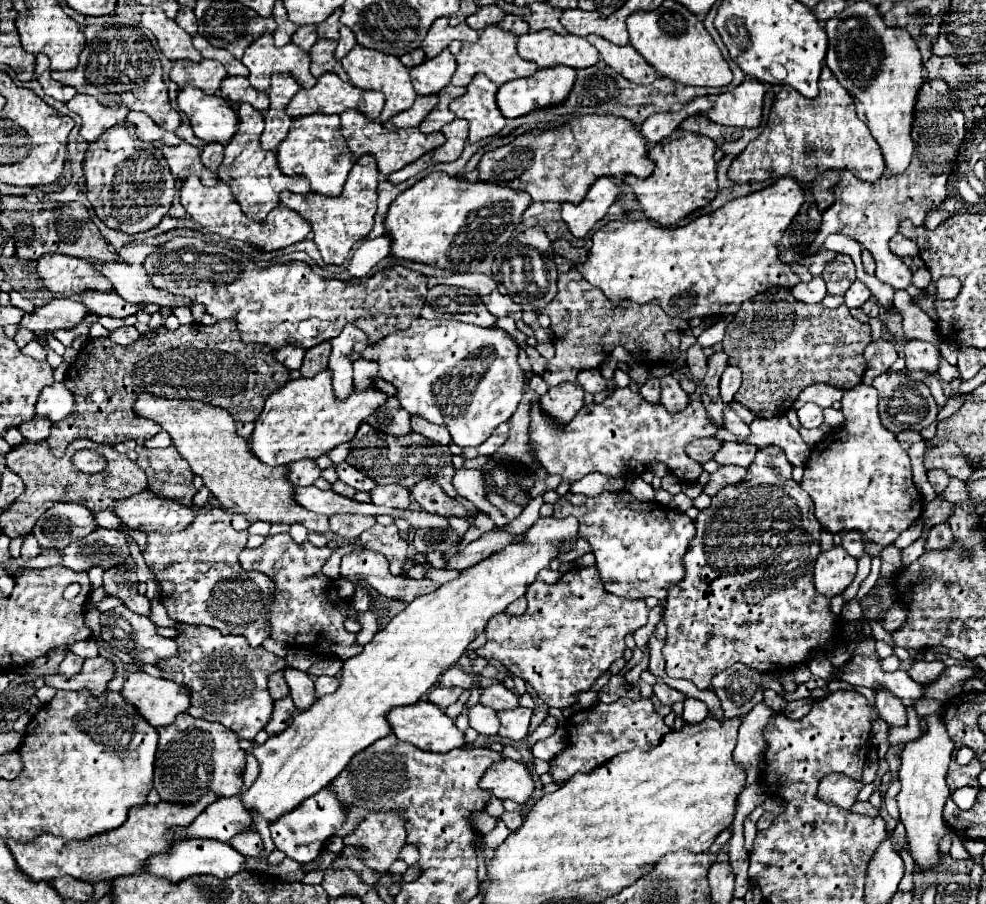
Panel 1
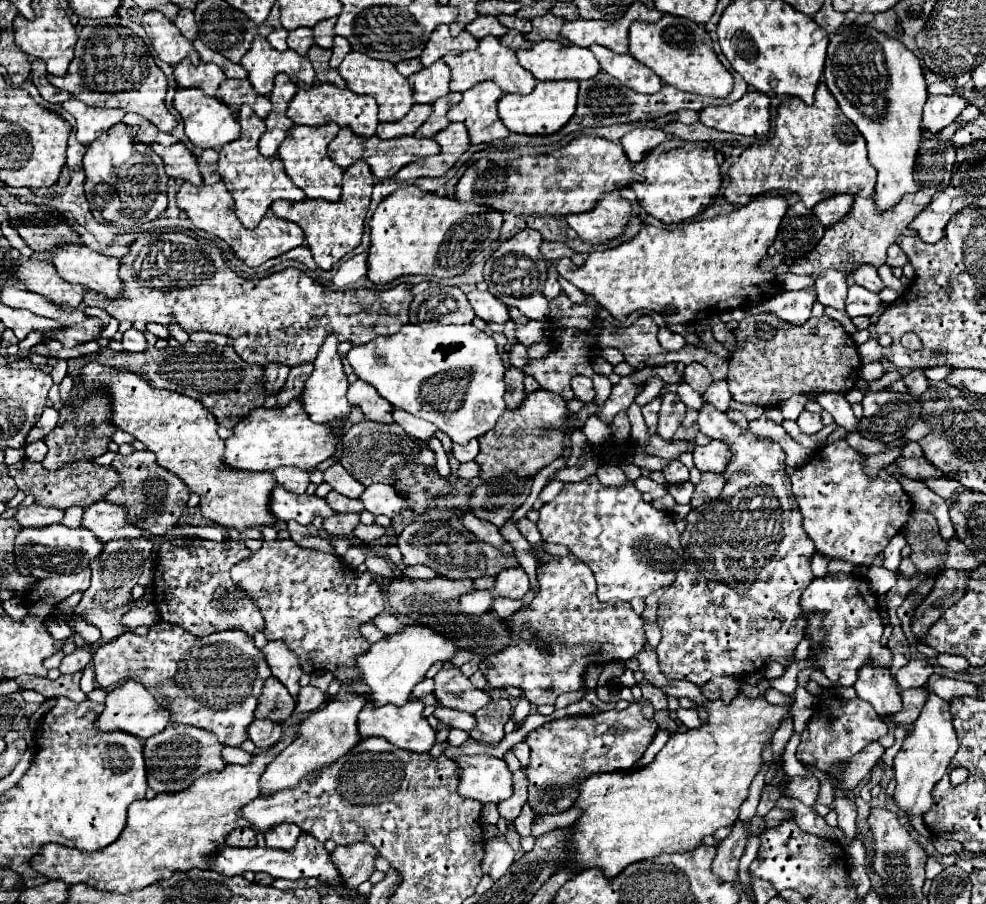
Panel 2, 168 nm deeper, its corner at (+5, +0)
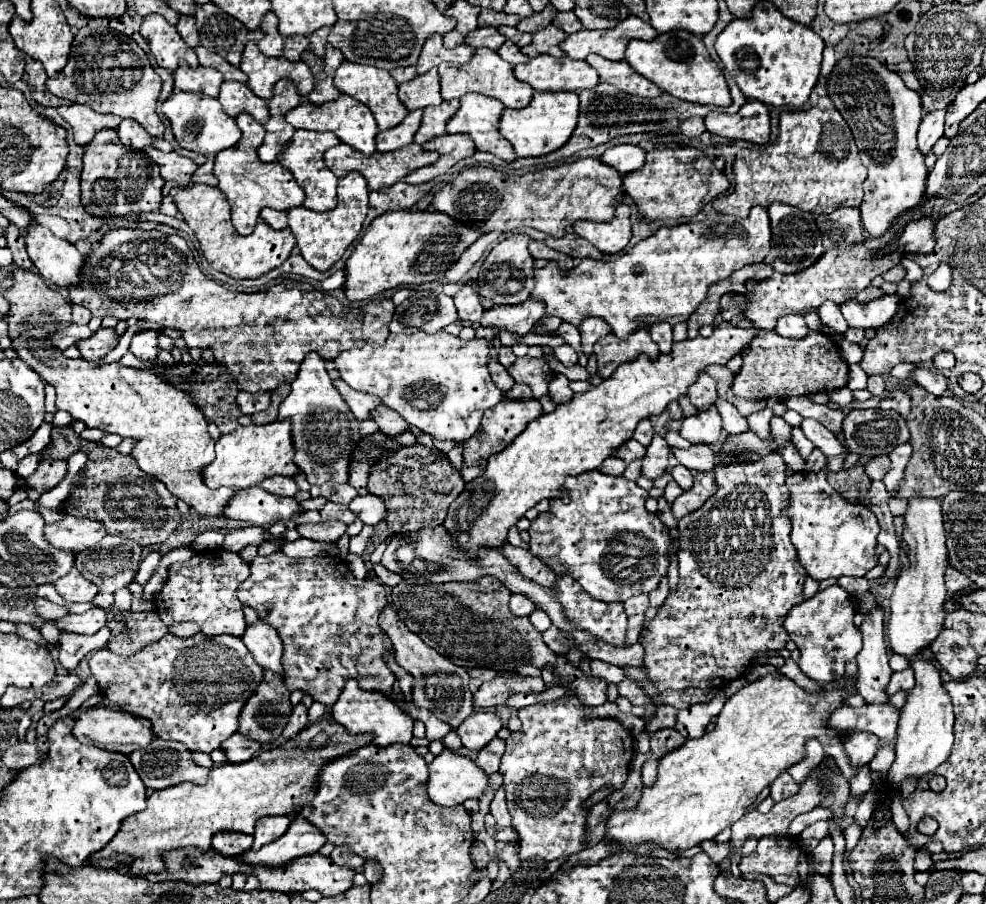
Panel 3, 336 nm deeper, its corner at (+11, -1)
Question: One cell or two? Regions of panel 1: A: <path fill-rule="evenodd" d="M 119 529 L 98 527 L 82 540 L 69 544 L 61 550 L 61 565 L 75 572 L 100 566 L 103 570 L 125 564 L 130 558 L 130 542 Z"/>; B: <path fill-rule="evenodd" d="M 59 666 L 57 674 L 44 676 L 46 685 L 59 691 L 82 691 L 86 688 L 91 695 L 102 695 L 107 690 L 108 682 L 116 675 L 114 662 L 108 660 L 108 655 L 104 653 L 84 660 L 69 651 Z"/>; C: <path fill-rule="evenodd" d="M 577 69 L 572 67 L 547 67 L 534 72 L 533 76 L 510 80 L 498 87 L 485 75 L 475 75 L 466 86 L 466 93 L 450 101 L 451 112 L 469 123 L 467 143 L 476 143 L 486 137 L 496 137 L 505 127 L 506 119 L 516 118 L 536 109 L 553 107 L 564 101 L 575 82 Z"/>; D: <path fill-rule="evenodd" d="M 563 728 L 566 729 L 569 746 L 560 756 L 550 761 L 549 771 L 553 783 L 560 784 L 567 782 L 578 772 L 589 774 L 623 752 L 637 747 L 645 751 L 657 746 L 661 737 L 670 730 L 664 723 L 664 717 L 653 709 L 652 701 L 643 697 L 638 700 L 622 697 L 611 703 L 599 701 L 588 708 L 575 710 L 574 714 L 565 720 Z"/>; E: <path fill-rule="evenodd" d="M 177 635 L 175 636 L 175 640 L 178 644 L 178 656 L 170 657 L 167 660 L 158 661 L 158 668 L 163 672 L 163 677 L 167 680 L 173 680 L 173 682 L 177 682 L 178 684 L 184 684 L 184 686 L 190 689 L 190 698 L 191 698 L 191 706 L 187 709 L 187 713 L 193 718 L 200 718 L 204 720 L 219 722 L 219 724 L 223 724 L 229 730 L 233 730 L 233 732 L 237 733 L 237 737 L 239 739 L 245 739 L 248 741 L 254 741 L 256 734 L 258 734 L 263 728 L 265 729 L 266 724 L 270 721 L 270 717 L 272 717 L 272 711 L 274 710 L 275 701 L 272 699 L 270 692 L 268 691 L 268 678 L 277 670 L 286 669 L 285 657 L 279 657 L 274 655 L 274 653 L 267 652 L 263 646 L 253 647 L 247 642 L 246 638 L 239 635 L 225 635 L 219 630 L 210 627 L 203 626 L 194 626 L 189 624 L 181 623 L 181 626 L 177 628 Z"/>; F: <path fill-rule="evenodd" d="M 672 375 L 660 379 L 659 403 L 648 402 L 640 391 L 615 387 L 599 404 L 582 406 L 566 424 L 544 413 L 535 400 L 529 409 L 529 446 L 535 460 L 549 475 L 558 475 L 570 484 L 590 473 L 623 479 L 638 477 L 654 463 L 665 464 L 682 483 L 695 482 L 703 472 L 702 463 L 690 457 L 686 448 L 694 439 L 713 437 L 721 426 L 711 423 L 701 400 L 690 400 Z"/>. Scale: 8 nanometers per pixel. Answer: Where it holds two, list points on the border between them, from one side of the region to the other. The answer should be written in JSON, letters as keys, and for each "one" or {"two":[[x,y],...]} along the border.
{"A":"one","B":{"two":[[84,660],[81,668],[74,675],[65,678],[57,674]]},"C":{"two":[[498,87],[495,94],[496,104],[499,111],[506,118]]},"D":"one","E":"one","F":{"two":[[689,399],[682,409],[673,414],[659,403]]}}

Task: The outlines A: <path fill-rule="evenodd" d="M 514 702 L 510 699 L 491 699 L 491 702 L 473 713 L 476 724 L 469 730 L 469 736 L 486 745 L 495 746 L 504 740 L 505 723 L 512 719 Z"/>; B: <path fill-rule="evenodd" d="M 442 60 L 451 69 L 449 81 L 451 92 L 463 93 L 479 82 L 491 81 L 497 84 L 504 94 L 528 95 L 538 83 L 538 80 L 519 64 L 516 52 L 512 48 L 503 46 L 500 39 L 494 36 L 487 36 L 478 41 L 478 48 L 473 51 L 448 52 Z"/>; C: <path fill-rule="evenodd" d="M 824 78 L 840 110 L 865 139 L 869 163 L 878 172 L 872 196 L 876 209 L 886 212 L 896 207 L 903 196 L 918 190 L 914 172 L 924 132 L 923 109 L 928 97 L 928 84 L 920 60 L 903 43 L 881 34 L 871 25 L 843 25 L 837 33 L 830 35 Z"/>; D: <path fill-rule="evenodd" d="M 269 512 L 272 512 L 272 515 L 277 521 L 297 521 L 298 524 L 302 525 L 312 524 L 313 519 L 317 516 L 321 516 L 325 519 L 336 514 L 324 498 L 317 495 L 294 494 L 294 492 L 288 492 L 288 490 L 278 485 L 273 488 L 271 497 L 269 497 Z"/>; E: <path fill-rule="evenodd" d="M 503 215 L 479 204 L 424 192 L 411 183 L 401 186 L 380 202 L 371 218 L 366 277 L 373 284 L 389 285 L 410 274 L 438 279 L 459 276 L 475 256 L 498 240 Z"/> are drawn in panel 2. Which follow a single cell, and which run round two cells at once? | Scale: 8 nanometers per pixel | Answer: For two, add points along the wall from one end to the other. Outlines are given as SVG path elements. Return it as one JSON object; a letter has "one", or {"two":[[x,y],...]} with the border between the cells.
{"A":"one","B":"one","C":"one","D":"one","E":"one"}

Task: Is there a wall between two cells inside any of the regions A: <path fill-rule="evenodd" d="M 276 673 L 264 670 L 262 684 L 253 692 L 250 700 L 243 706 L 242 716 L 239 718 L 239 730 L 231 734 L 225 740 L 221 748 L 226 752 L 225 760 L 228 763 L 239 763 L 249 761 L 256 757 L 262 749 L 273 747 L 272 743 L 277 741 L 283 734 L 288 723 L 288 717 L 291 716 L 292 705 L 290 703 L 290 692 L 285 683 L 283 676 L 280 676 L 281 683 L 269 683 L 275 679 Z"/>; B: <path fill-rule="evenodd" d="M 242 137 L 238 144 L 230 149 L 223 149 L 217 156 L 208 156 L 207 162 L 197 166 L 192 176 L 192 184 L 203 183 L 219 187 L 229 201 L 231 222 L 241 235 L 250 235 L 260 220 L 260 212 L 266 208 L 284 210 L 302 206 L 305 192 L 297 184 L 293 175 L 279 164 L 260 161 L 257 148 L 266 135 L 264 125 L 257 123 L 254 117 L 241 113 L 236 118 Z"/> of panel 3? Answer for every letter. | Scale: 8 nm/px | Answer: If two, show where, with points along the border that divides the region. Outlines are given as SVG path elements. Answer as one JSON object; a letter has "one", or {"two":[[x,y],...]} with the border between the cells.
{"A":{"two":[[238,731],[250,738],[254,738],[263,748]]},"B":{"two":[[213,157],[212,172],[216,177],[217,186]]}}

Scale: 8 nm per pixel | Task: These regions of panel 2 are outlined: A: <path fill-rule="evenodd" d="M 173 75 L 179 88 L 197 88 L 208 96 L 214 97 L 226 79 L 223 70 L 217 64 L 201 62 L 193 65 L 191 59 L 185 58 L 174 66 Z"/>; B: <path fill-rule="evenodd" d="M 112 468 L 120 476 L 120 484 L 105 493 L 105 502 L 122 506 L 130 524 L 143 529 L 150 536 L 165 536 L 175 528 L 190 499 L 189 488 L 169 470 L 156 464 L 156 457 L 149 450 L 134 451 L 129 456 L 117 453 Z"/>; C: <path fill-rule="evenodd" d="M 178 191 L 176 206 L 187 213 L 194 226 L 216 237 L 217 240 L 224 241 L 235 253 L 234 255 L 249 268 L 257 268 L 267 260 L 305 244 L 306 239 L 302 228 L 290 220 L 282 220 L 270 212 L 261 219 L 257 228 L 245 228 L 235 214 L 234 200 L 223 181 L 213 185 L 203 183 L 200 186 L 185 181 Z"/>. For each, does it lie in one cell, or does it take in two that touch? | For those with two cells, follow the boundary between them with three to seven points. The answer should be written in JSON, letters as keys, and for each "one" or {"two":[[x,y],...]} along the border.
{"A":"one","B":"one","C":"one"}

